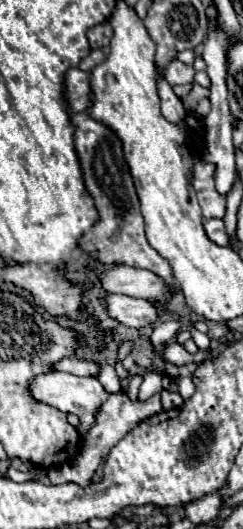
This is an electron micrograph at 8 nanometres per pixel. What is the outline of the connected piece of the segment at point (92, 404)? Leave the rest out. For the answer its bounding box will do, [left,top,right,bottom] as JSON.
[32,372,108,434]

